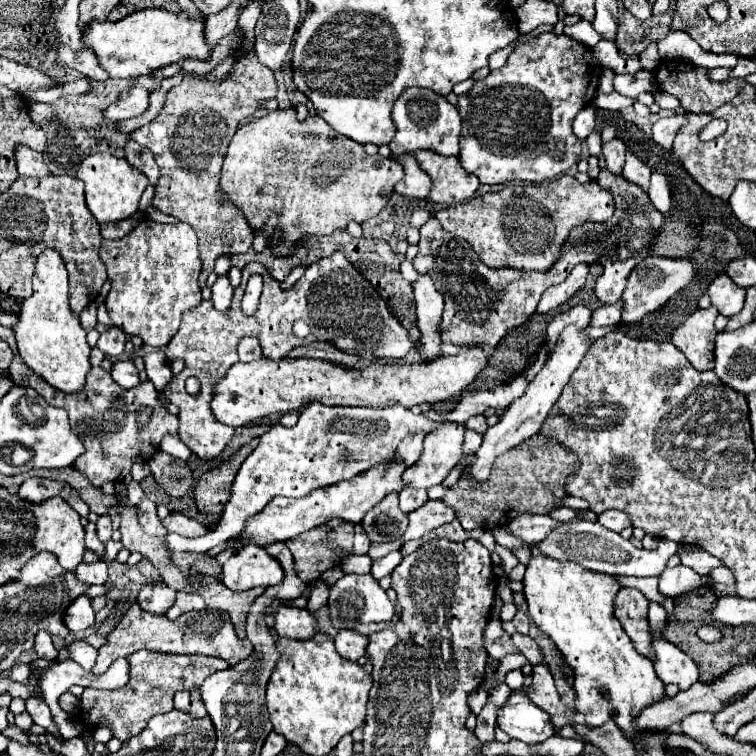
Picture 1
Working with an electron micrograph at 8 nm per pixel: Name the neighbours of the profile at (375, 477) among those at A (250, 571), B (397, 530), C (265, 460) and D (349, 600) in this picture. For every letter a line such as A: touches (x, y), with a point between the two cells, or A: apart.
A: touches (249, 544)
B: touches (377, 503)
C: touches (304, 495)
D: apart

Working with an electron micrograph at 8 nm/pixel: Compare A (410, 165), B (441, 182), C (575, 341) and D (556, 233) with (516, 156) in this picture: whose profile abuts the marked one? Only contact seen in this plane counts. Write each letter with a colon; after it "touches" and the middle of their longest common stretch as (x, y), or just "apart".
A: apart
B: touches (468, 171)
C: apart
D: touches (541, 182)

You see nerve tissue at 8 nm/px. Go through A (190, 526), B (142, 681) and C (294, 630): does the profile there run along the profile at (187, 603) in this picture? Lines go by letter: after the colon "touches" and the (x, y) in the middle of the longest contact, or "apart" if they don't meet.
A: apart
B: apart
C: apart

